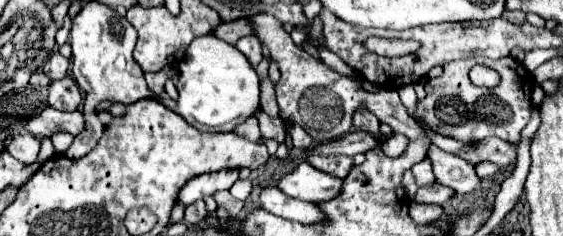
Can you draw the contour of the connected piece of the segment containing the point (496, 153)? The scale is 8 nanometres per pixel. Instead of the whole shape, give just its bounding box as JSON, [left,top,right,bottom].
[457,138,519,166]

